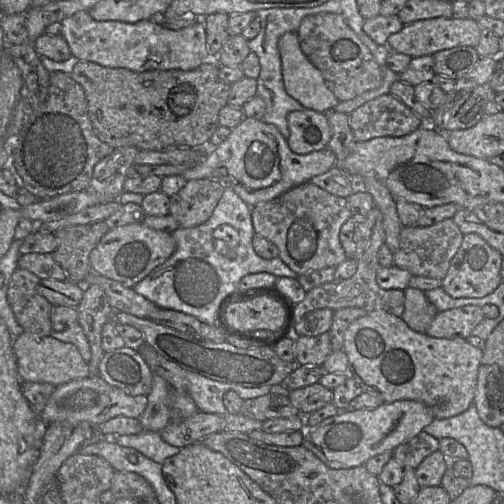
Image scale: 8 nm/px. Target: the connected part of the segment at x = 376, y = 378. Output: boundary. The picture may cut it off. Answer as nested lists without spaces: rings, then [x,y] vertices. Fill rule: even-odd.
[[[373,310],[355,320],[344,333],[343,351],[349,359],[348,377],[353,377],[363,391],[391,403],[415,400],[425,404],[436,419],[456,416],[474,403],[478,368],[483,351],[463,338],[434,338],[412,330],[401,317],[383,310]]]

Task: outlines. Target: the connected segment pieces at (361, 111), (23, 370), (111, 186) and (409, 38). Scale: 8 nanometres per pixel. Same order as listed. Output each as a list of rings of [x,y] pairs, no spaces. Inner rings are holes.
[[[388,93],[369,100],[349,115],[356,141],[376,137],[400,137],[425,124],[417,114],[394,95]]]
[[[23,332],[13,342],[17,358],[18,373],[23,382],[49,383],[54,387],[89,377],[88,363],[82,358],[78,348],[51,336],[37,337]]]
[[[135,147],[114,148],[111,154],[95,165],[90,184],[84,191],[94,193],[99,203],[116,201],[124,192],[124,182],[130,175],[138,152]]]
[[[431,18],[415,21],[403,26],[403,28],[388,38],[388,47],[391,52],[403,53],[410,57],[420,57],[425,55],[433,55],[436,52],[460,47],[470,46],[476,48],[480,42],[481,27],[478,21],[469,18]]]

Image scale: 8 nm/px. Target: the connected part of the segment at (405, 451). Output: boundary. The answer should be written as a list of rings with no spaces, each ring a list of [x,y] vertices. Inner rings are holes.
[[[421,431],[413,438],[403,442],[393,451],[393,457],[403,466],[416,469],[430,454],[439,450],[439,440]]]

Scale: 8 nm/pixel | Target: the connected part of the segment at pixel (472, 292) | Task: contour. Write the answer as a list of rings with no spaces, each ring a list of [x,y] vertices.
[[[476,233],[464,235],[461,246],[451,260],[442,280],[442,288],[452,298],[482,298],[502,283],[500,278],[502,255]]]

